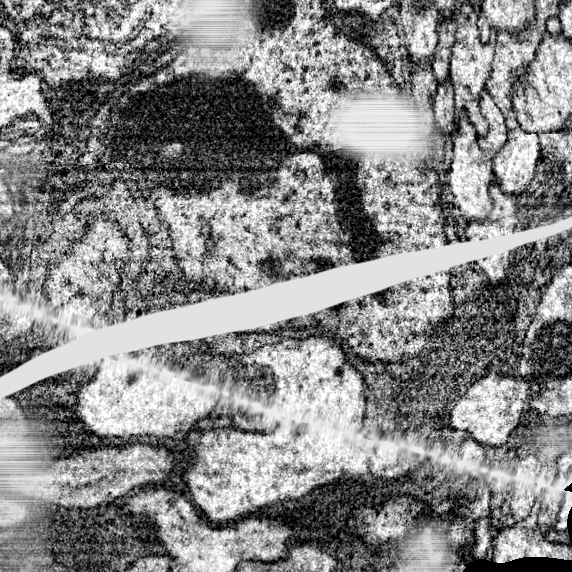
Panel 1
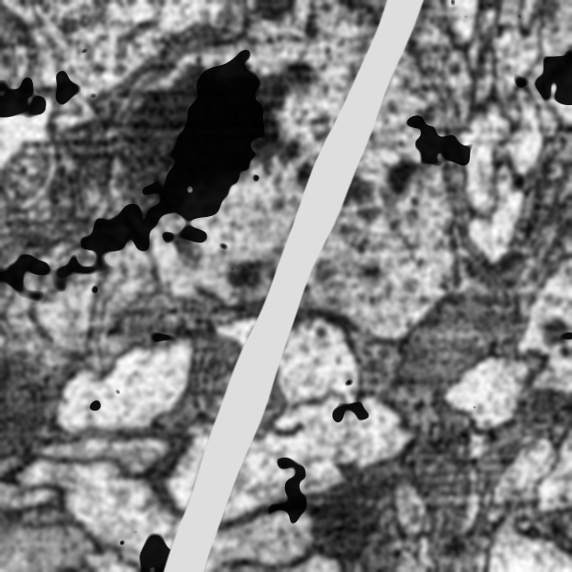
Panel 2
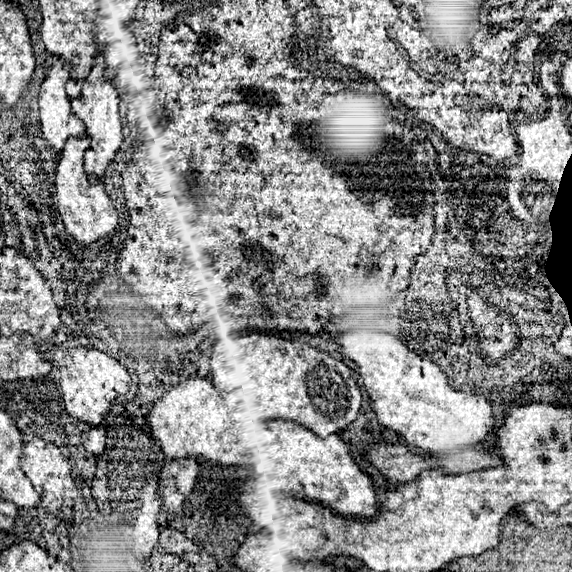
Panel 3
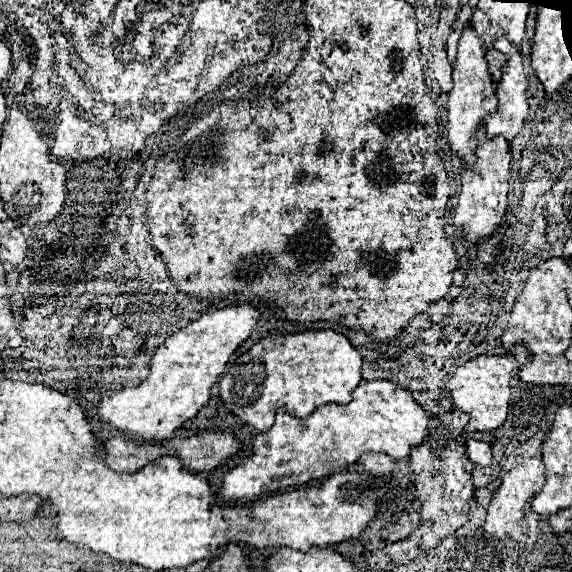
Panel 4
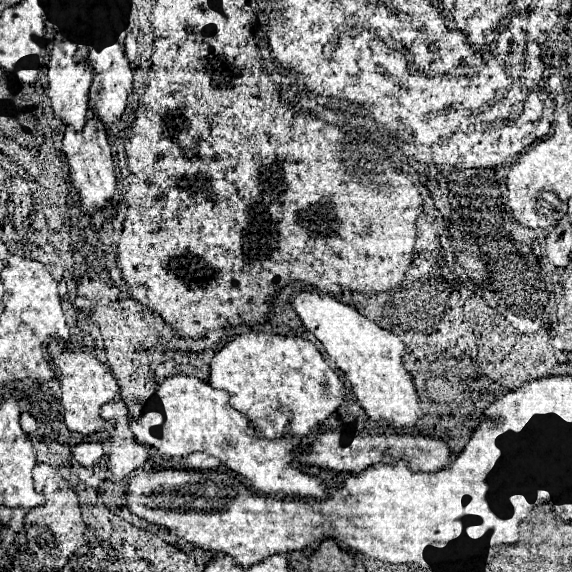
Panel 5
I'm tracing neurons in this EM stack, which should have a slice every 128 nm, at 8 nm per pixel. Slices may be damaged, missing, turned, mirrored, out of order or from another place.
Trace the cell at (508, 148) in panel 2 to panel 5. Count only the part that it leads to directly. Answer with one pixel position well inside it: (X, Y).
(68, 81)

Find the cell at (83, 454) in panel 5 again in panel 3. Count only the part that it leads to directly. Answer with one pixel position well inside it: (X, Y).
(93, 440)

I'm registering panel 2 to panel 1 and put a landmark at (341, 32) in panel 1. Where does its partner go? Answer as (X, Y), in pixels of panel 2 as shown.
(346, 28)

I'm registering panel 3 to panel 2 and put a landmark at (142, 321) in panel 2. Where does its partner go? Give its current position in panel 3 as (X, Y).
(419, 329)

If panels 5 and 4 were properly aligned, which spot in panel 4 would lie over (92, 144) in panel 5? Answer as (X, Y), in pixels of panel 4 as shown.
(479, 144)

